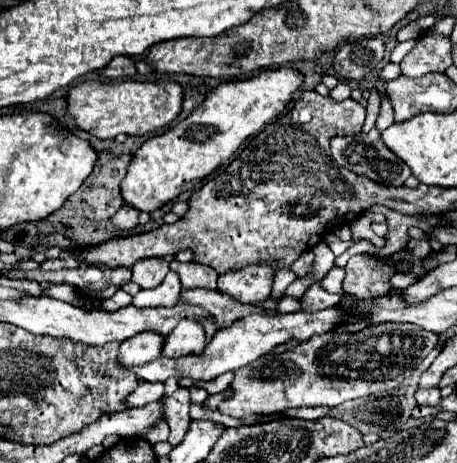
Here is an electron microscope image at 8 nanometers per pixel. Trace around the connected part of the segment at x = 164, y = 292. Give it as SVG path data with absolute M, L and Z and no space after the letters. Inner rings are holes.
M169 272L169 276L153 290L139 290L139 294L133 298L133 304L137 308L145 306L173 306L179 302L181 296L181 282L175 272Z

